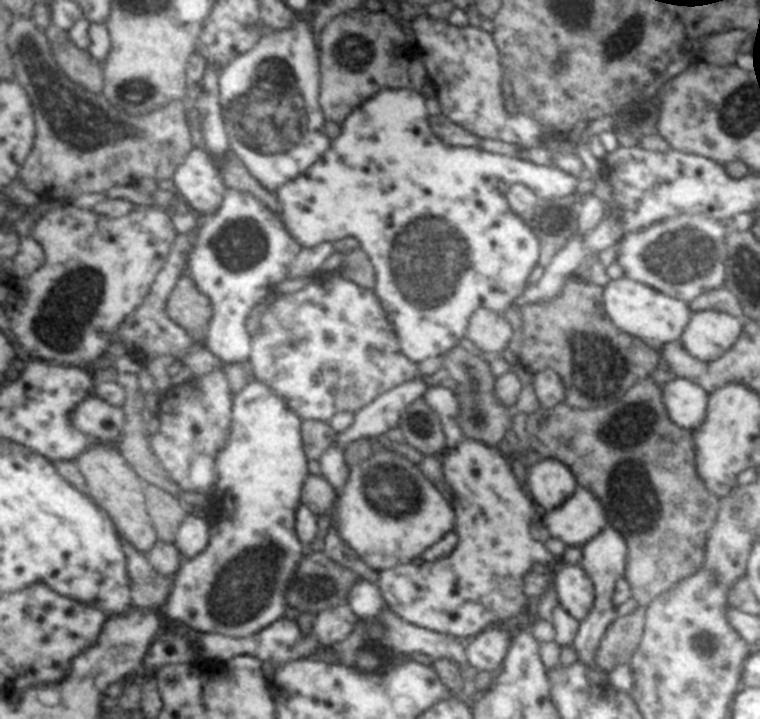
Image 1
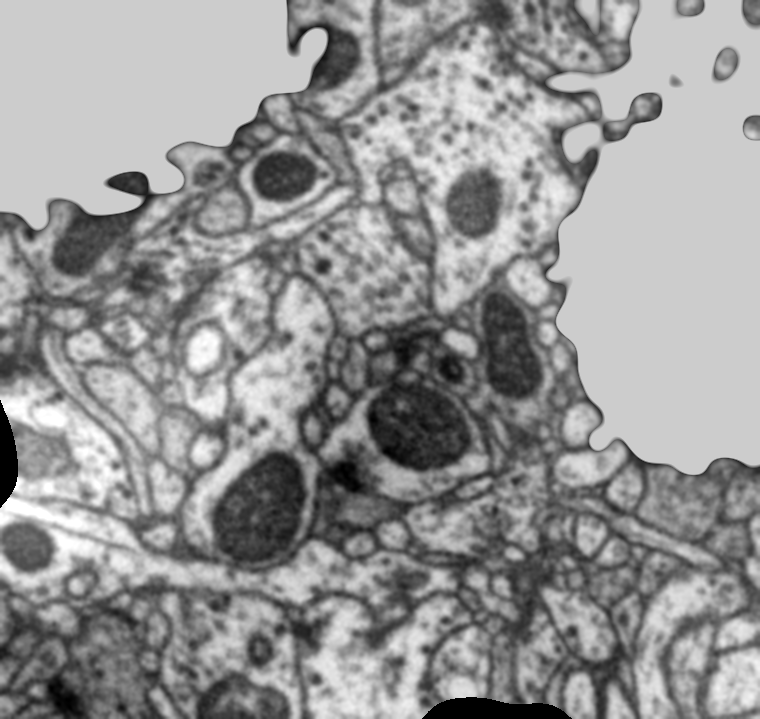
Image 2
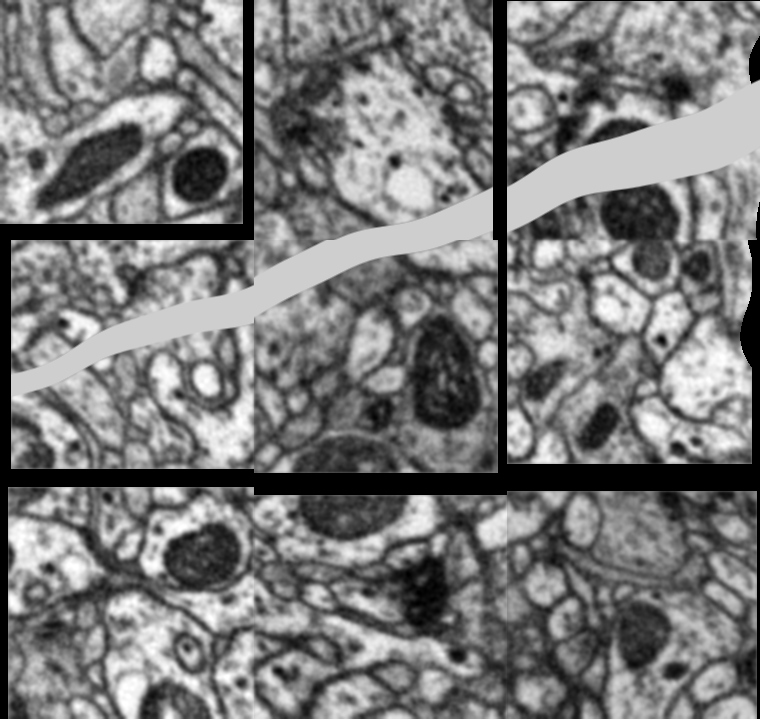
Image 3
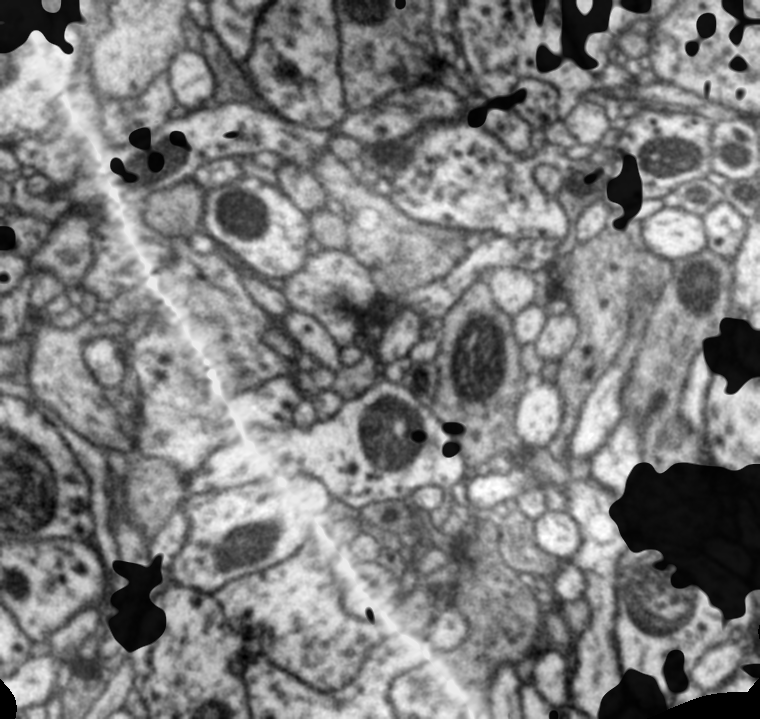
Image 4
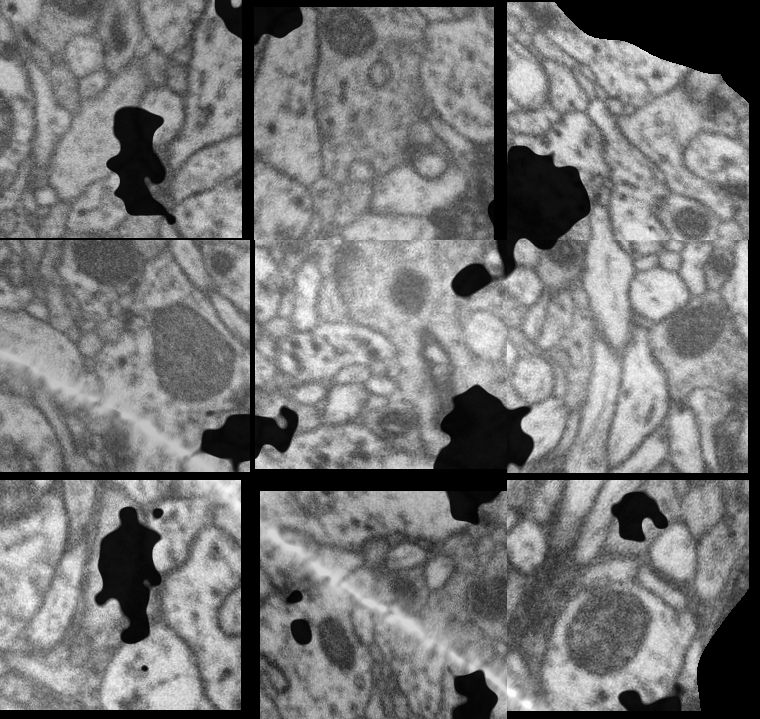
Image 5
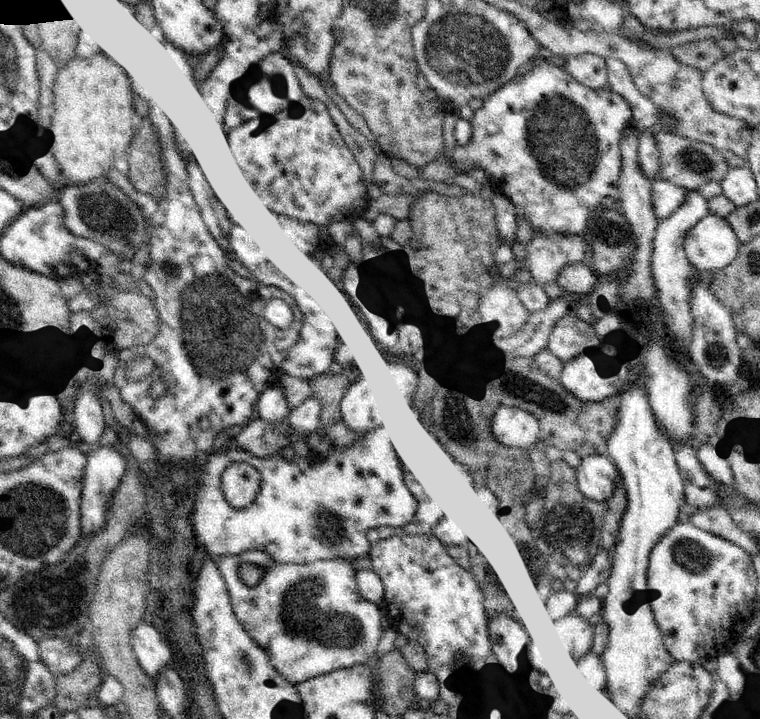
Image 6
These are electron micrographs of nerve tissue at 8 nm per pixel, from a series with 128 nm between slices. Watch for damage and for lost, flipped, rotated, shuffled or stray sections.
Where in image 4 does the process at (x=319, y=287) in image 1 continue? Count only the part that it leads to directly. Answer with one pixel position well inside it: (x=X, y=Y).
(x=335, y=290)

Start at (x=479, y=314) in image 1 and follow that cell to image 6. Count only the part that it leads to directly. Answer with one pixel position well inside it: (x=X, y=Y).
(x=503, y=314)

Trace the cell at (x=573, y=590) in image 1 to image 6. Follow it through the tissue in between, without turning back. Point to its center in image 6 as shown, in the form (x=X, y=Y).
(x=597, y=476)

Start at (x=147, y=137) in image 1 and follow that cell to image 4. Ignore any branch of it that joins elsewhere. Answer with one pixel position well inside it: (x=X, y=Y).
(x=129, y=120)

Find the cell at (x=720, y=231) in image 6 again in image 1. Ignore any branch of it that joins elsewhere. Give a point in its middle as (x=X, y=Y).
(x=637, y=310)

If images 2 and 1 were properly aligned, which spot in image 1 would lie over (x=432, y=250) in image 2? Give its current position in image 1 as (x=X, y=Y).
(x=386, y=317)

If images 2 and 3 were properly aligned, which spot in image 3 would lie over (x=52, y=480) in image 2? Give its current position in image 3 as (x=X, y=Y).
(x=18, y=495)

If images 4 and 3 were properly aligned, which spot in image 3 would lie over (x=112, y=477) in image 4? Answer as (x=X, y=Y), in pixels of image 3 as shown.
(x=101, y=452)

